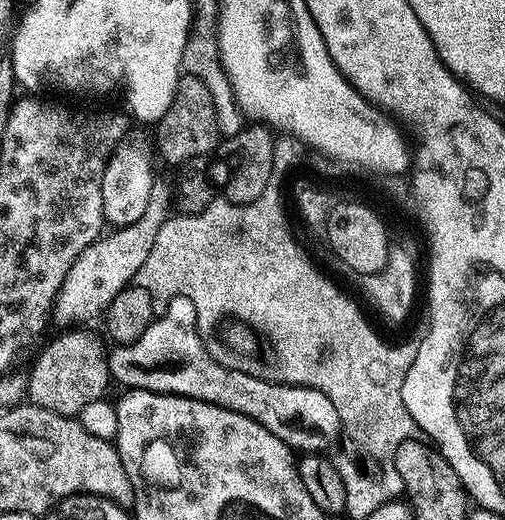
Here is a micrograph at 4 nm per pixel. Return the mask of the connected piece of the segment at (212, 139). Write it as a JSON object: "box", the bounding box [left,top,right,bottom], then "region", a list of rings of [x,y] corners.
{"box":[156,75,220,166],"region":[[[179,75],[172,106],[168,106],[168,110],[158,121],[156,131],[158,131],[157,155],[161,159],[163,156],[174,166],[180,166],[197,156],[211,155],[210,151],[217,146],[218,140],[220,141],[220,133],[216,122],[216,106],[212,106],[212,94],[208,94],[208,86],[204,86],[200,78]]]}

